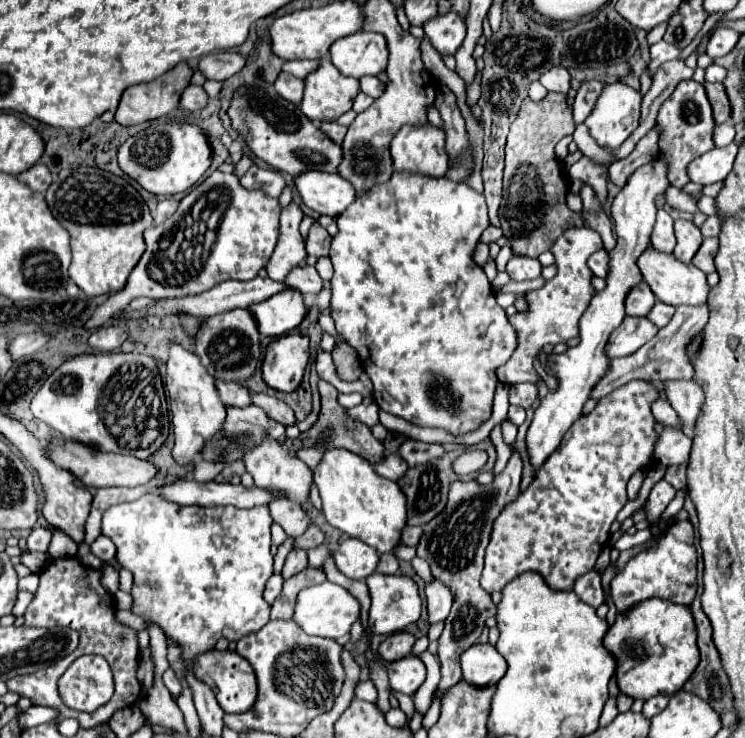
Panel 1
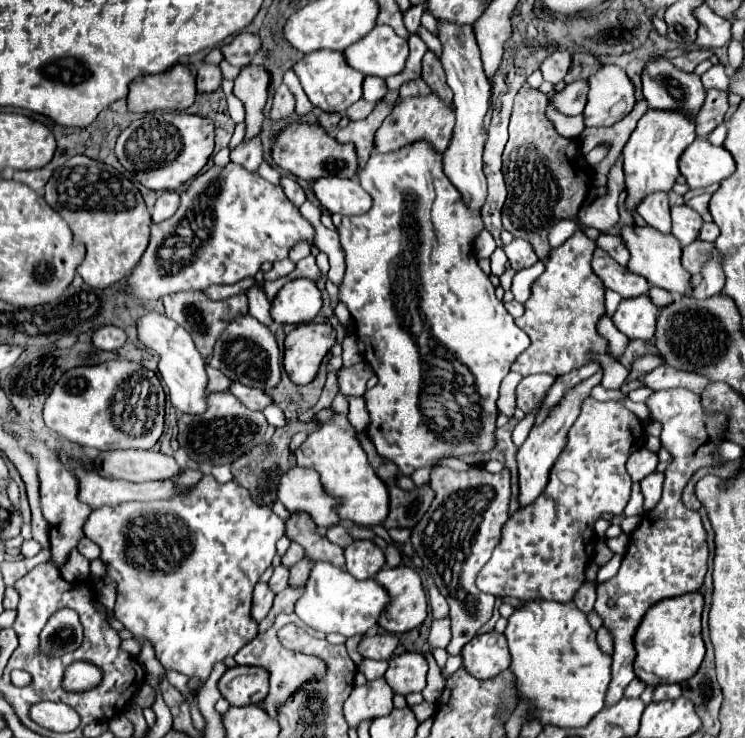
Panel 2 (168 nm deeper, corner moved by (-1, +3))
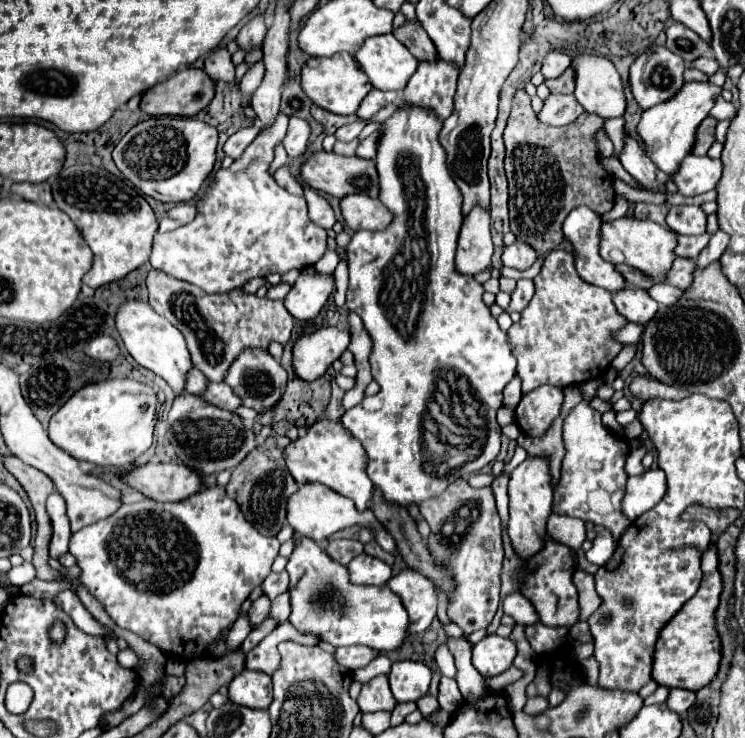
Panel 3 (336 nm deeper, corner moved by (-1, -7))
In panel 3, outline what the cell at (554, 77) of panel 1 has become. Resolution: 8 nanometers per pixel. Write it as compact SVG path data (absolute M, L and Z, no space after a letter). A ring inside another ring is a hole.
M549 52L543 60L543 68L541 68L541 74L545 76L545 80L551 80L551 78L559 78L567 68L571 66L571 58L563 52Z

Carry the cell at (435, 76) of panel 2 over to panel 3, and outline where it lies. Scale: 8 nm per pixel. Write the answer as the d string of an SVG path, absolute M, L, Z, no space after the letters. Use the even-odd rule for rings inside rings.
M407 22L403 28L393 32L397 40L401 40L409 52L419 60L419 62L435 62L437 60L437 50L433 48L433 42L429 40L427 32L421 28L417 22Z

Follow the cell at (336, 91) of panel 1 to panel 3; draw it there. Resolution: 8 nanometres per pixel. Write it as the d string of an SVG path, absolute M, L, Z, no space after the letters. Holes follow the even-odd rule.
M339 52L337 56L329 58L309 58L301 70L301 88L315 106L333 114L351 116L357 112L361 100L373 86L369 84L367 76L357 68L353 56L347 52Z

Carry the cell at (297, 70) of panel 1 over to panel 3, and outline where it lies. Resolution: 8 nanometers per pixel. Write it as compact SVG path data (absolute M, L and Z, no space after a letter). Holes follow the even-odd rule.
M291 118L287 136L283 140L283 146L285 146L287 154L291 158L295 158L297 162L301 162L305 158L305 154L307 154L309 136L311 136L311 128L309 128L307 120L303 120L303 118Z

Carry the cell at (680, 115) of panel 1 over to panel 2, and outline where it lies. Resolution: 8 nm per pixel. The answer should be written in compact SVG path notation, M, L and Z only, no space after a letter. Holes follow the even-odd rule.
M647 60L645 68L643 96L651 108L685 110L693 118L697 116L705 100L705 88L697 74L677 70L671 60Z

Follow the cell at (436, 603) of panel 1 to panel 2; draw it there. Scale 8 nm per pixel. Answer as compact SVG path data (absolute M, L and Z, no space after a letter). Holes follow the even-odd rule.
M433 620L431 634L429 634L429 646L431 648L447 648L449 642L451 642L449 620Z

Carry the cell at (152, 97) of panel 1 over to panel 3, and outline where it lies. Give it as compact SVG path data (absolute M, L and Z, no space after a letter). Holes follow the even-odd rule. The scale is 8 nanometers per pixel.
M181 68L165 82L143 92L139 108L151 116L195 116L213 98L215 84L203 70Z

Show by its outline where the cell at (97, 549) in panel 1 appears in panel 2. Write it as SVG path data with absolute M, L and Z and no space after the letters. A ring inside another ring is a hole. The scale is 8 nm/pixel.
M81 538L81 542L77 544L77 550L79 550L87 560L95 560L95 558L99 558L99 554L101 554L99 546L93 544L93 542L87 540L87 538Z

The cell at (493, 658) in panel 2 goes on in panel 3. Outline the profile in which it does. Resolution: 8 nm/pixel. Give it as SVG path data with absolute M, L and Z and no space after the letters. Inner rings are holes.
M485 636L479 644L473 646L473 666L483 676L497 676L507 670L515 658L517 650L509 638L501 636Z

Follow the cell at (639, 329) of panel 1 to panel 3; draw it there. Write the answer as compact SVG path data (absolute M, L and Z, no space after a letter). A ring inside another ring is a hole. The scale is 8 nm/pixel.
M627 286L625 290L617 292L613 296L613 304L617 308L617 312L633 324L641 324L647 326L651 322L651 318L657 314L657 302L647 294L647 290L641 288L631 288Z

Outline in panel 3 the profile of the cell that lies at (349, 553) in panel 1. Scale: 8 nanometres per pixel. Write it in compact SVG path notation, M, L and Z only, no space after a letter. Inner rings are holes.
M359 554L349 562L349 574L351 574L351 582L353 584L371 584L371 586L381 586L391 578L391 568L369 556L369 554Z

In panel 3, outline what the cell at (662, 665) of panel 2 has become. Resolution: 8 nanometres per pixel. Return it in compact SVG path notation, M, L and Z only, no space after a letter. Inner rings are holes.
M709 546L703 556L703 582L701 590L683 604L681 612L677 612L661 630L655 654L653 654L653 670L651 678L659 686L667 688L685 688L697 692L701 686L709 684L717 674L721 660L721 644L715 632L715 610L721 594L721 576L717 570L717 552L715 546Z

